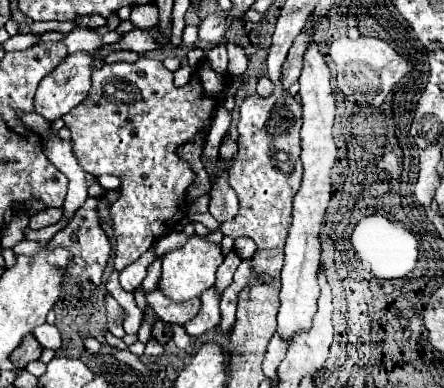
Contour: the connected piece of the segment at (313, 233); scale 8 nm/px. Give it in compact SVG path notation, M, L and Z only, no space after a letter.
M310 42L304 52L304 68L300 76L300 90L304 106L304 124L302 124L302 164L304 178L298 194L294 196L294 222L286 238L284 250L284 268L280 274L280 310L278 310L278 332L284 340L298 330L306 330L312 324L312 316L316 312L316 298L320 288L316 284L316 272L320 266L320 240L318 232L324 220L324 212L328 208L332 190L330 190L330 170L336 162L336 146L332 138L332 122L334 122L334 92L330 86L330 68L324 56L318 50L316 42Z

